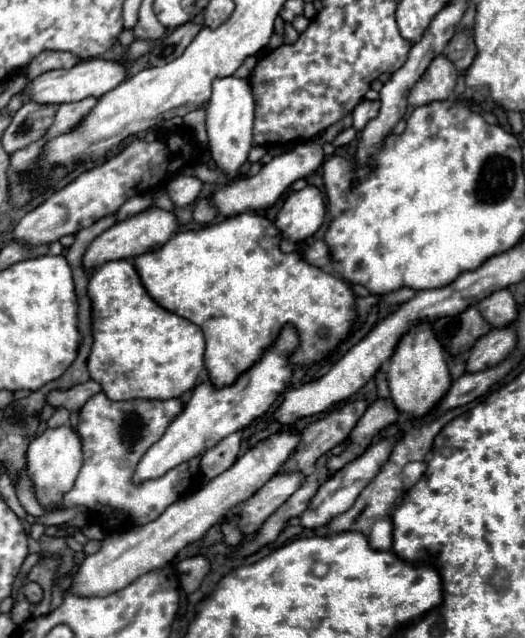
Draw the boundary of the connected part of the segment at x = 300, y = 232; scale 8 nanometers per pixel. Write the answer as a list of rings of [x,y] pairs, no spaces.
[[[306,185],[302,191],[288,195],[276,217],[276,227],[284,237],[304,241],[320,229],[324,213],[326,205],[322,191],[314,185]]]

